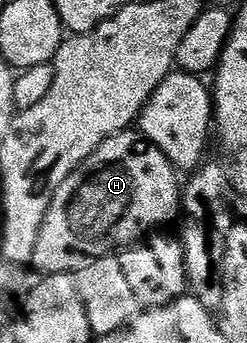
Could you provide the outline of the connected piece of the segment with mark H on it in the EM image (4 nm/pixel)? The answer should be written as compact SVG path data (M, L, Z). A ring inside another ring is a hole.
M125 131L106 138L98 147L98 151L87 157L73 171L70 179L66 179L66 183L58 187L40 228L31 268L41 269L41 274L44 275L65 273L77 268L81 259L95 259L135 246L141 239L156 231L151 229L156 229L159 225L168 225L175 217L177 220L181 216L182 181L176 176L177 170L166 159L166 155L162 155L162 151L154 147L154 143L145 141L139 132Z

